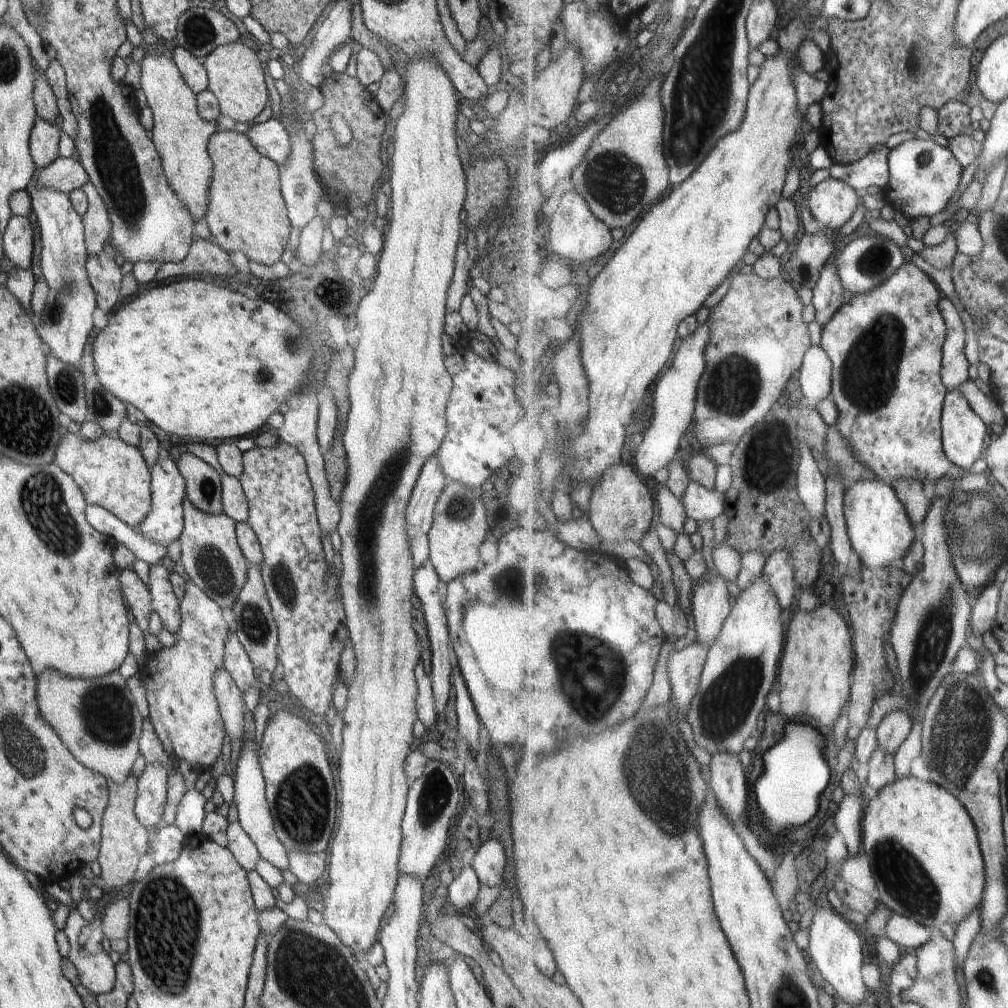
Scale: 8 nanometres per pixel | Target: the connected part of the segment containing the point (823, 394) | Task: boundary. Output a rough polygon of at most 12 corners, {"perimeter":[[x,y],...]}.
{"perimeter":[[811,345],[799,383],[810,406],[832,395],[833,359]]}

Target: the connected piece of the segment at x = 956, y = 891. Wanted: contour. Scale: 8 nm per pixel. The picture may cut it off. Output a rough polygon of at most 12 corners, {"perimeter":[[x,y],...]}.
{"perimeter":[[912,775],[869,802],[884,902],[934,929],[984,903],[985,853],[952,791]]}

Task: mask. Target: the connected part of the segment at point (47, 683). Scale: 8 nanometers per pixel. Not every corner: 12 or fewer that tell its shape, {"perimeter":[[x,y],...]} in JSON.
{"perimeter":[[118,671],[36,678],[40,716],[86,768],[126,782],[143,718]]}

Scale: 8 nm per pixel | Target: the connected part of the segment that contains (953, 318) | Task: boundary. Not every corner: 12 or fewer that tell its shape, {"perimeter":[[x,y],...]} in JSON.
{"perimeter":[[946,296],[948,324],[943,381],[950,391],[970,380],[968,332],[959,308]]}

